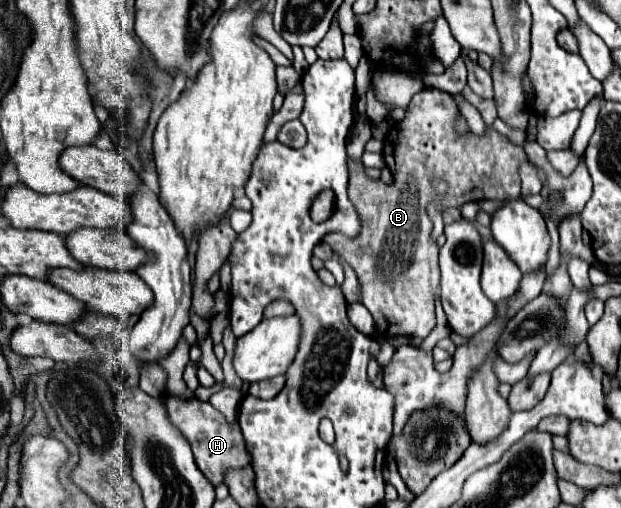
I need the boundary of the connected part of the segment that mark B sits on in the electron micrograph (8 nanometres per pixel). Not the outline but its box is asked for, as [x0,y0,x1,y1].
[324,90,526,339]

